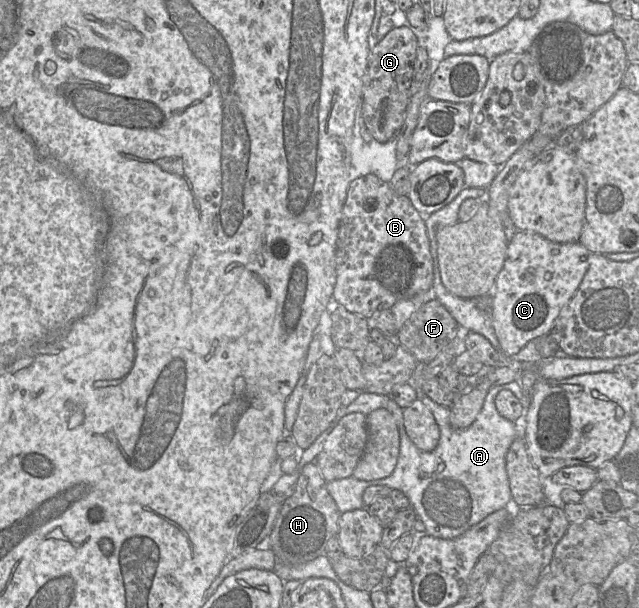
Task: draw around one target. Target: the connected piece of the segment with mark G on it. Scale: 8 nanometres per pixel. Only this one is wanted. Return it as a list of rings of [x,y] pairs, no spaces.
[[[397,27],[381,39],[369,52],[362,88],[361,113],[375,141],[385,143],[402,128],[411,98],[418,39],[409,27]]]

